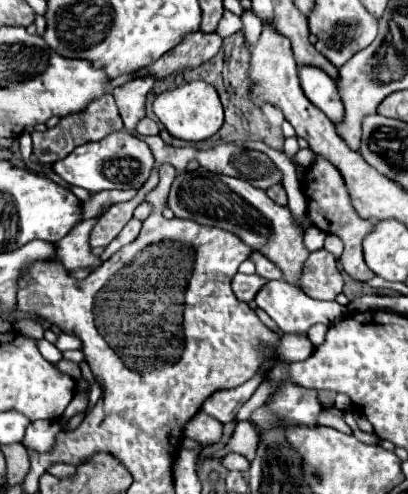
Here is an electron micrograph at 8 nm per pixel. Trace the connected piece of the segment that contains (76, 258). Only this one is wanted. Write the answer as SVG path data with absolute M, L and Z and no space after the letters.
M100 217L84 219L66 235L66 239L56 243L56 245L60 245L60 263L68 271L76 271L76 269L94 271L104 263L100 259L100 255L92 253L92 247L90 247L90 231L98 223L98 219Z

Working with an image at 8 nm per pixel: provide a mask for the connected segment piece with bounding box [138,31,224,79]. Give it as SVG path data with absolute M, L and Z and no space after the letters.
M214 31L214 33L196 33L190 35L188 39L184 39L184 43L178 43L176 47L172 47L172 51L164 53L156 63L152 63L148 69L142 69L138 73L146 75L152 73L156 79L162 79L170 73L178 73L184 69L194 69L206 61L210 61L222 47L222 37Z

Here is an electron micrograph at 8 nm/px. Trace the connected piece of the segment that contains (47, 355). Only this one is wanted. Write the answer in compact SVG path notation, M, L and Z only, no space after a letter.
M38 339L38 347L40 347L40 353L42 353L42 357L46 359L46 361L50 361L50 363L56 363L56 361L60 361L62 359L62 353L52 345L52 343L48 343L46 339Z

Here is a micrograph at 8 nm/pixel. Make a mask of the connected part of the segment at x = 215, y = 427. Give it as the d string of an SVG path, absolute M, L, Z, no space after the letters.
M200 411L186 423L184 435L200 445L212 445L222 439L222 423Z

